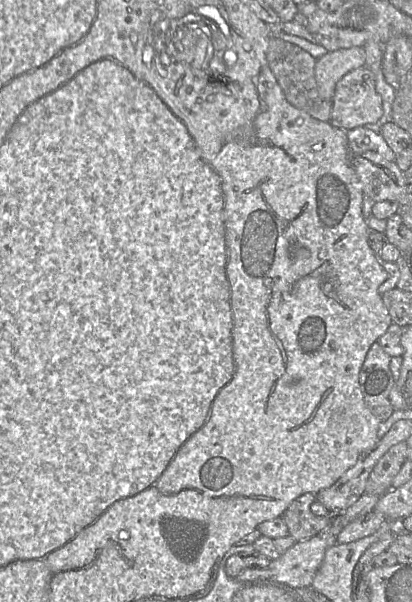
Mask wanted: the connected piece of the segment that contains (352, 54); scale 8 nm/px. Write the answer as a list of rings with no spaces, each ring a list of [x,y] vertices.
[[[363,46],[330,51],[316,61],[315,78],[319,94],[332,100],[337,82],[348,72],[366,66]]]

